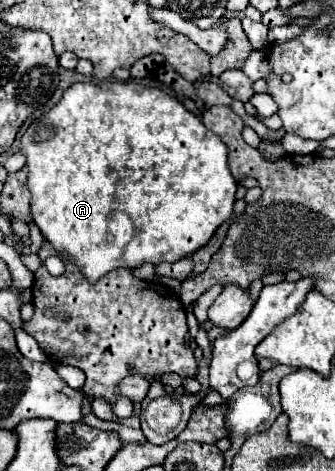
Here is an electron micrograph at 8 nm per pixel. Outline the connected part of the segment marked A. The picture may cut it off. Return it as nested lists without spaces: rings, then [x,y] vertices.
[[[134,80],[103,82],[103,84],[77,82],[65,90],[57,106],[53,106],[47,114],[43,114],[25,130],[21,144],[23,144],[21,152],[25,156],[27,166],[27,188],[31,192],[33,222],[39,226],[43,238],[51,242],[59,254],[67,254],[67,258],[73,264],[77,264],[77,268],[85,274],[89,282],[97,282],[101,276],[105,276],[115,268],[137,268],[145,262],[161,264],[185,258],[187,254],[193,254],[201,246],[205,246],[209,238],[215,234],[215,230],[233,214],[237,182],[227,166],[227,146],[217,134],[209,132],[195,114],[185,110],[185,106],[179,100],[165,94],[161,88],[147,88],[146,85]]]

